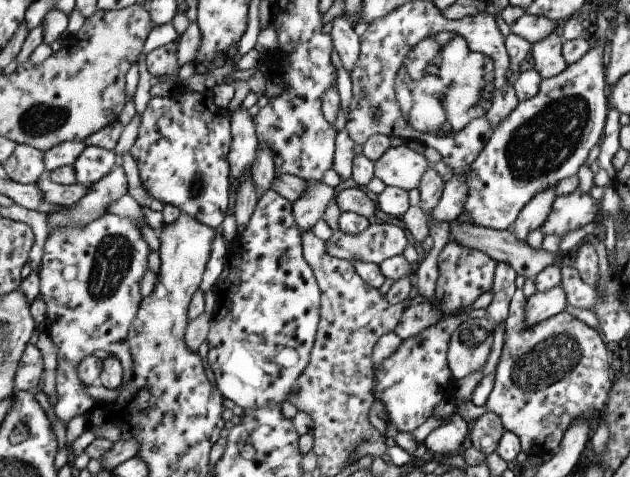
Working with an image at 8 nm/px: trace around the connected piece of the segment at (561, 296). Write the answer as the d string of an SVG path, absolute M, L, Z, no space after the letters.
M555 286L545 292L535 292L525 302L525 326L535 326L552 315L562 312L567 306L565 294L560 286Z

